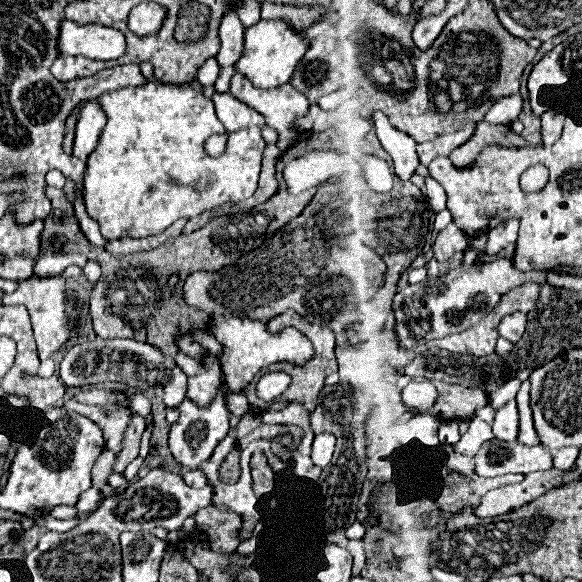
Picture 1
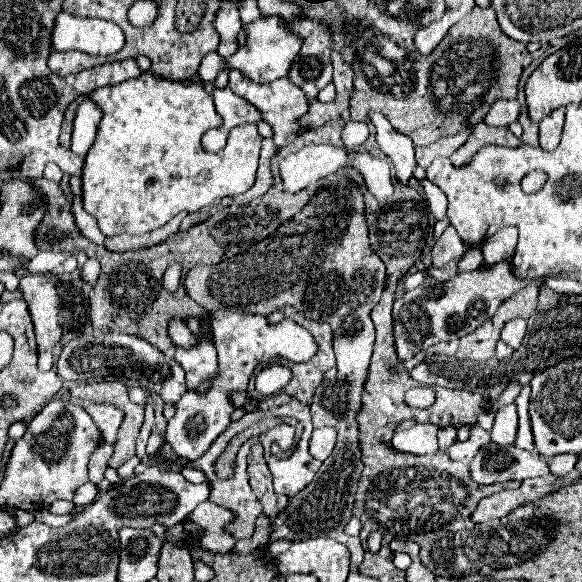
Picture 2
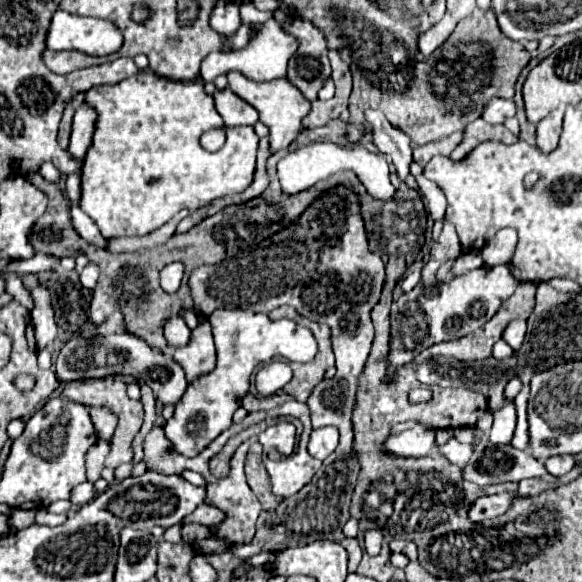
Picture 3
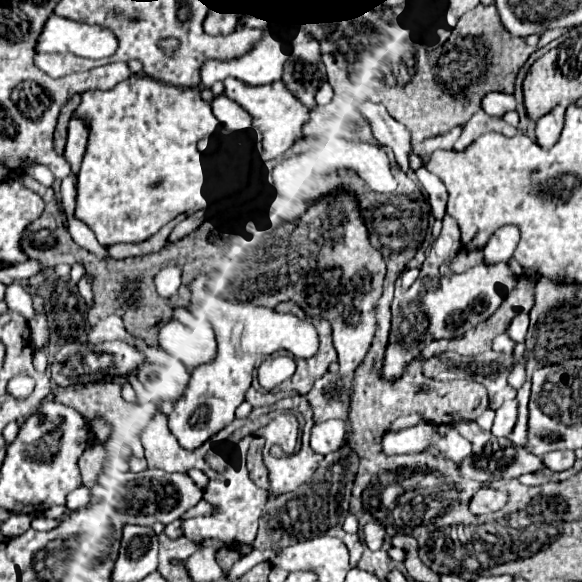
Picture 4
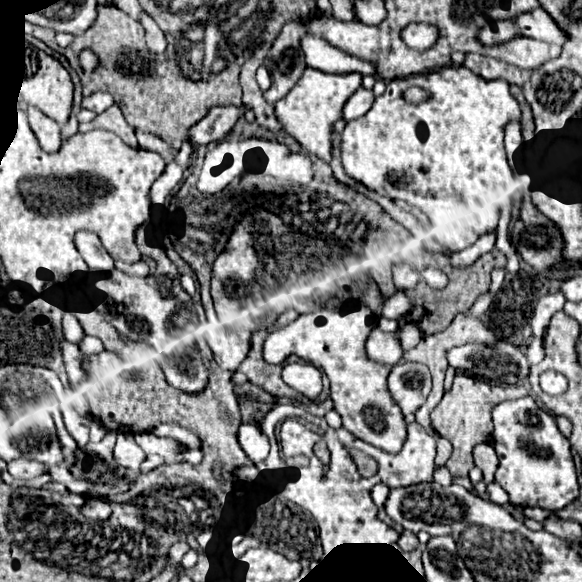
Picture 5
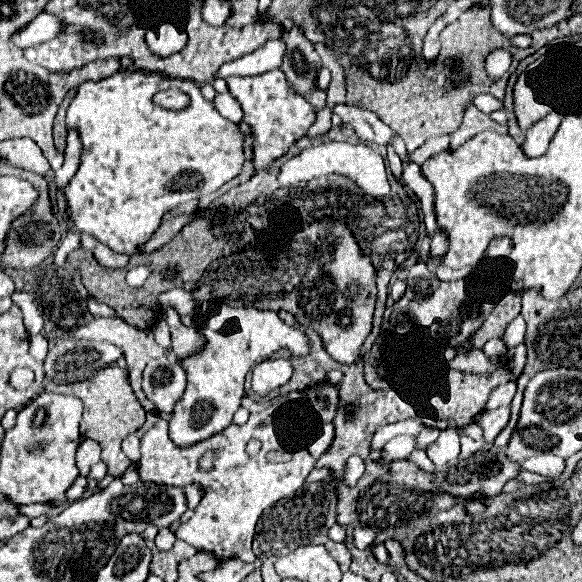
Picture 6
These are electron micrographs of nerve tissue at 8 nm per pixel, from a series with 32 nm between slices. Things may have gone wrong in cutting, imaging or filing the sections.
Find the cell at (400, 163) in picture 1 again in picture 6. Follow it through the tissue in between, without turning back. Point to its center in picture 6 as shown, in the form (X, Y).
(368, 126)

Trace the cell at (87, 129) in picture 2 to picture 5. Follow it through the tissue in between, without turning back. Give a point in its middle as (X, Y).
(513, 138)

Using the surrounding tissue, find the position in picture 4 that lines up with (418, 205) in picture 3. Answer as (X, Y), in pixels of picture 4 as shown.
(421, 200)

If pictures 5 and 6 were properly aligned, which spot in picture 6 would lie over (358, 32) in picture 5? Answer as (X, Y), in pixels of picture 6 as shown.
(230, 35)

